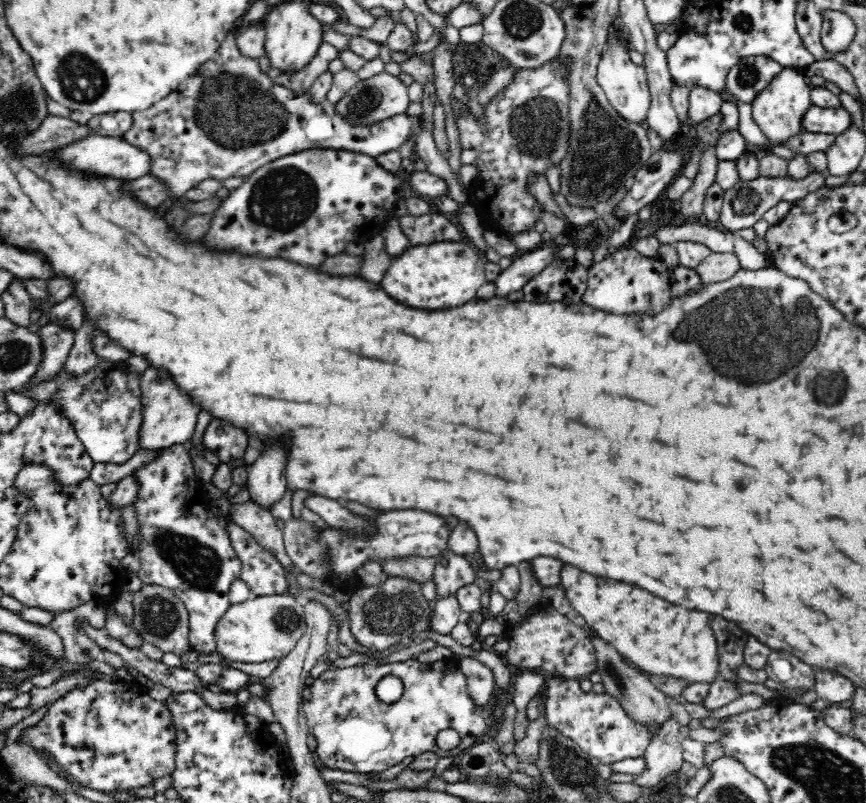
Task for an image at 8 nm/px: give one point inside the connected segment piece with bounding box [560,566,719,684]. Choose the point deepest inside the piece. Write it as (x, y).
(661, 639)

